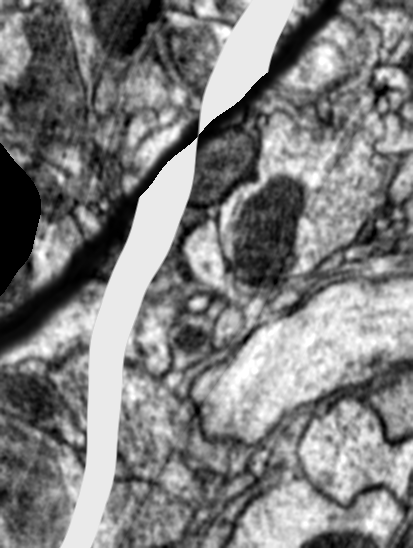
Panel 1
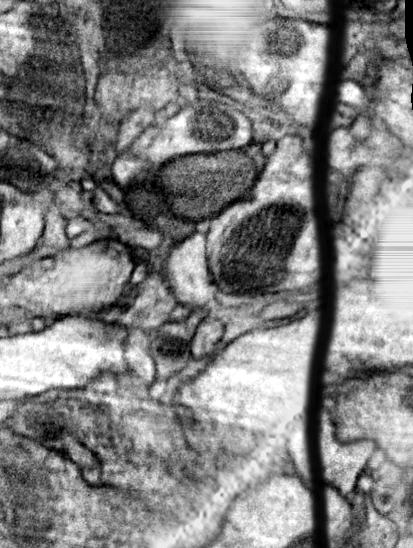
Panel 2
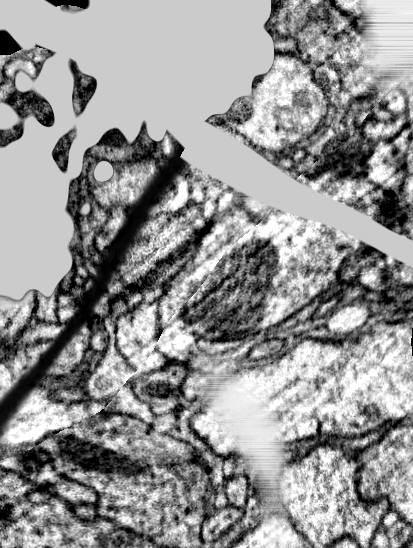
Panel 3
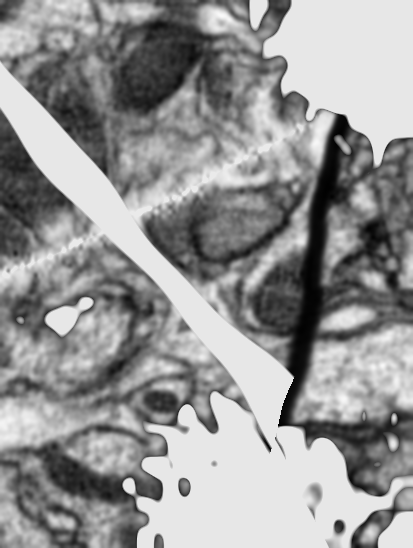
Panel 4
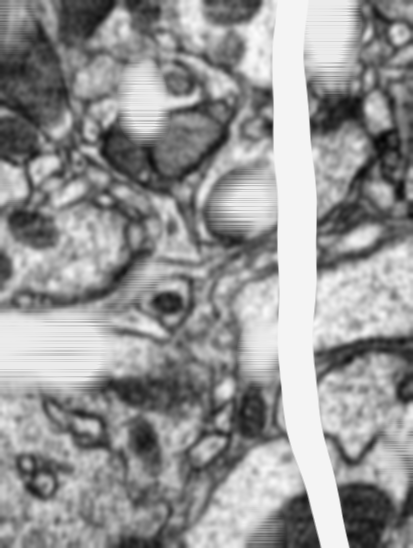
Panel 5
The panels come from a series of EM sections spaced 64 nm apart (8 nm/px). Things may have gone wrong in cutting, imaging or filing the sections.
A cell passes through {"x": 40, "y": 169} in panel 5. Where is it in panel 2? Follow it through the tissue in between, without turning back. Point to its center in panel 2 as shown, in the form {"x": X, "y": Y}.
{"x": 55, "y": 236}

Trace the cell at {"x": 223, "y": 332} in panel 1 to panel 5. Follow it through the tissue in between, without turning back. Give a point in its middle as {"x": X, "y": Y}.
{"x": 196, "y": 322}

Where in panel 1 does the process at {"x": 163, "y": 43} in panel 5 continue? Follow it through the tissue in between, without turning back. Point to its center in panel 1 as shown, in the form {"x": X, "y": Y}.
{"x": 201, "y": 49}

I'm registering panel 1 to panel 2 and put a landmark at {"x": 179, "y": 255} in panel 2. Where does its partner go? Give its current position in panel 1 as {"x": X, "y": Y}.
{"x": 192, "y": 241}

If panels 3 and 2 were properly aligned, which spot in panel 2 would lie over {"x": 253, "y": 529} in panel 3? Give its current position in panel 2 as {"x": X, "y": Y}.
{"x": 259, "y": 491}

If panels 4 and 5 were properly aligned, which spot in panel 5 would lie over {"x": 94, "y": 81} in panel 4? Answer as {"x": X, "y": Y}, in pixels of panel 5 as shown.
{"x": 46, "y": 6}

